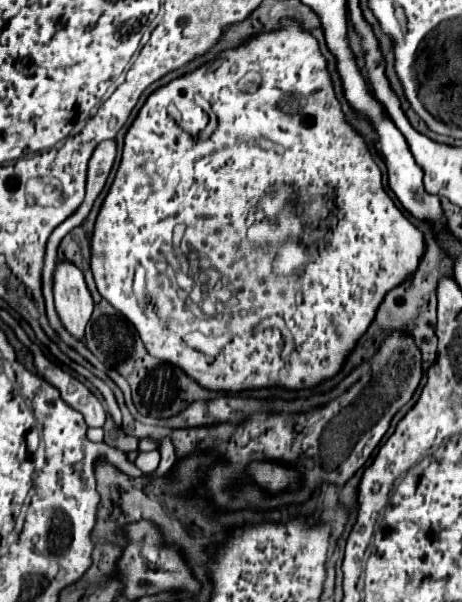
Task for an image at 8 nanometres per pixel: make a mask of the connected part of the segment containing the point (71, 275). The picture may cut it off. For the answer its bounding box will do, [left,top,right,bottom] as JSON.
[53,260,93,340]

